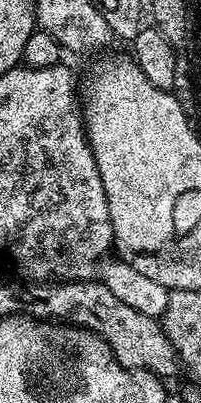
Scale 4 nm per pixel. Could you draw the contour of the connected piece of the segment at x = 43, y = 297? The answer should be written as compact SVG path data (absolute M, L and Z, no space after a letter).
M99 279L89 281L48 281L34 286L35 297L27 297L23 305L28 314L40 319L62 319L64 322L73 325L82 325L85 329L92 329L93 332L105 338L113 355L125 366L126 369L147 369L150 373L156 373L159 377L170 379L175 372L180 372L179 357L175 354L173 343L163 334L163 326L156 318L141 314L134 307L121 303L110 289L103 285Z

